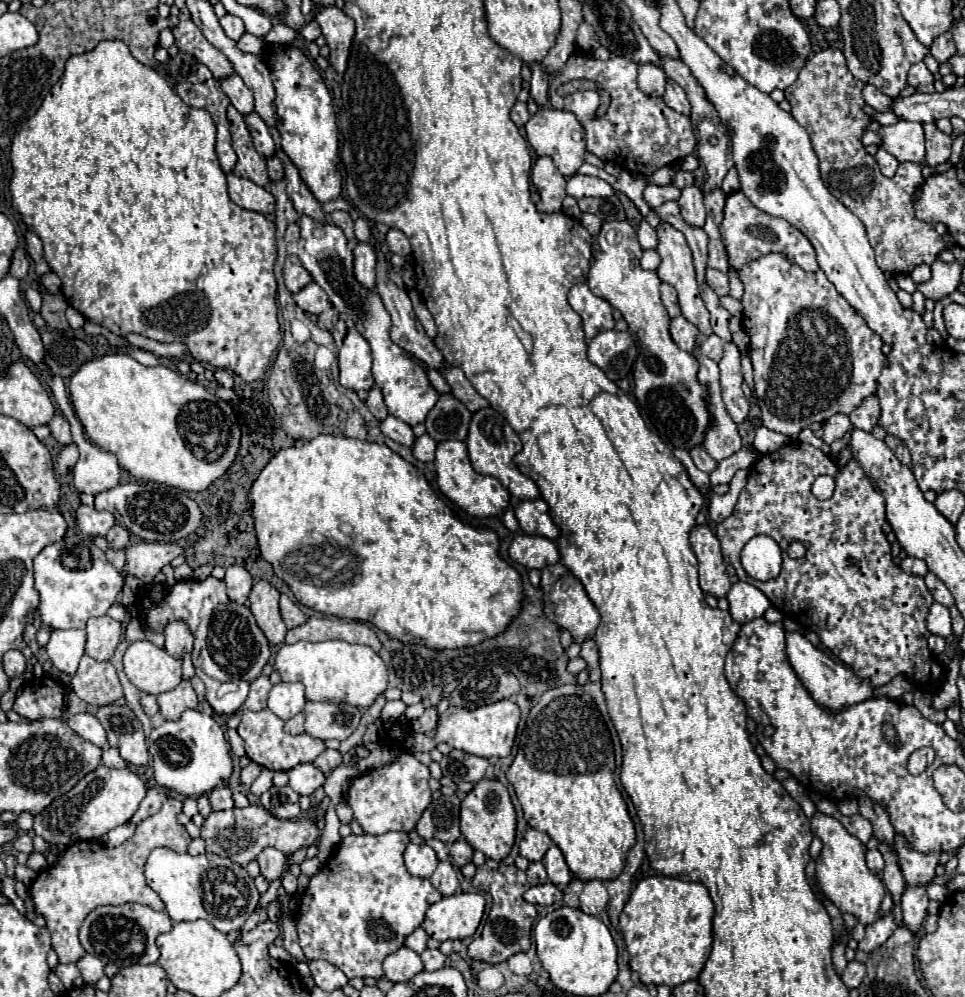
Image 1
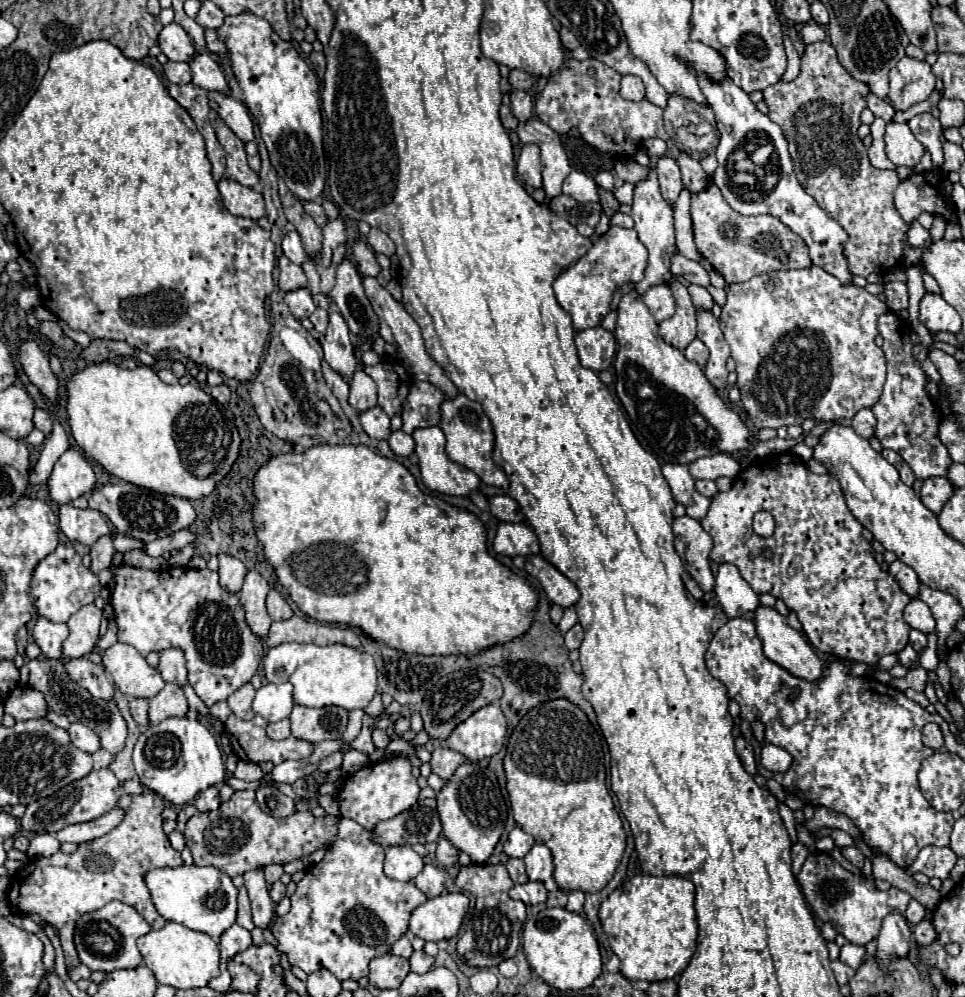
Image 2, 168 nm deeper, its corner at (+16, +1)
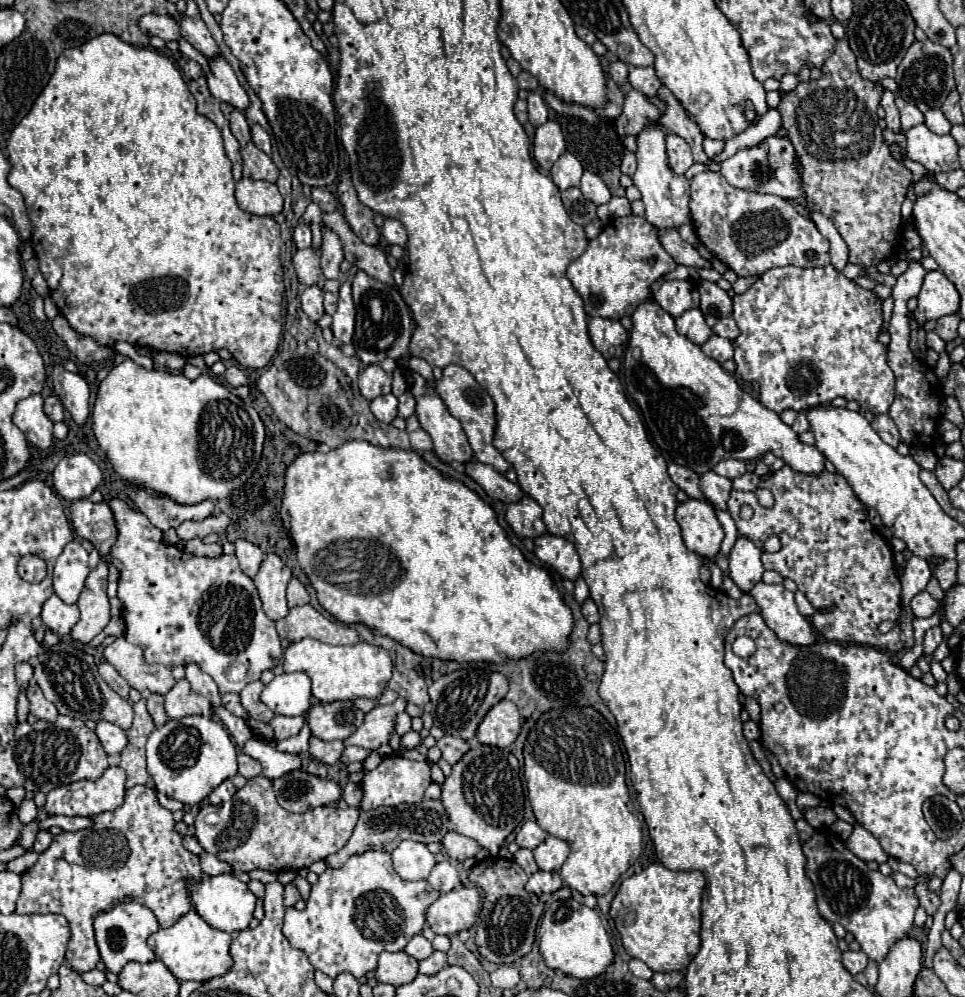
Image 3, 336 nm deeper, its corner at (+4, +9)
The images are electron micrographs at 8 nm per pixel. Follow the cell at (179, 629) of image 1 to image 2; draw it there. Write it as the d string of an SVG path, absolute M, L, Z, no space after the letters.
M168 648L164 652L160 652L160 674L166 682L184 686L188 684L188 670L184 666L184 654L180 654L180 650L176 648Z

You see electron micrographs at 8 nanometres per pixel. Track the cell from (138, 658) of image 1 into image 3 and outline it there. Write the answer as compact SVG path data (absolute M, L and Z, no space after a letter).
M116 638L110 646L106 646L104 658L106 658L106 660L126 678L126 682L128 682L132 688L136 688L138 692L148 690L148 692L156 692L156 694L166 694L166 692L176 684L170 668L160 666L160 664L148 664L148 662L144 662L144 650L140 650L140 646L136 646L136 644L126 642L126 638Z

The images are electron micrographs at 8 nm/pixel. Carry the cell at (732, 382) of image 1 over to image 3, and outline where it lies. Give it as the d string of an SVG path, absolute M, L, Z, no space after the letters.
M700 282L700 310L714 334L734 342L740 334L732 318L732 300L714 282Z

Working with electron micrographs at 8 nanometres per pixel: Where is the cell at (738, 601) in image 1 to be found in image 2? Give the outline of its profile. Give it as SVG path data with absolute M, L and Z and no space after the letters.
M720 564L716 574L716 588L714 588L720 606L730 618L738 618L744 612L756 610L758 594L750 588L750 584L740 576L734 564Z

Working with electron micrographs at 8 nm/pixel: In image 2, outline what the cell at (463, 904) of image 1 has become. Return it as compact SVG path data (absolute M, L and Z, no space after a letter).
M440 894L418 906L410 918L410 930L422 940L448 940L458 934L468 910L468 898L458 894Z

